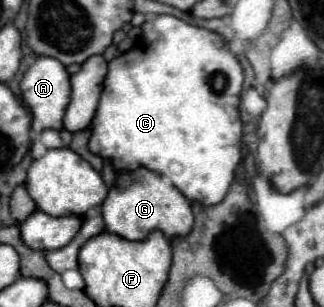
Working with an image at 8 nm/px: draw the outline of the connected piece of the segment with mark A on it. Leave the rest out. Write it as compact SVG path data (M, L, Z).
M37 57L37 61L25 71L19 87L23 97L21 103L31 113L31 129L35 133L45 131L47 127L61 127L65 105L69 103L69 75L59 61L53 61L53 57Z

